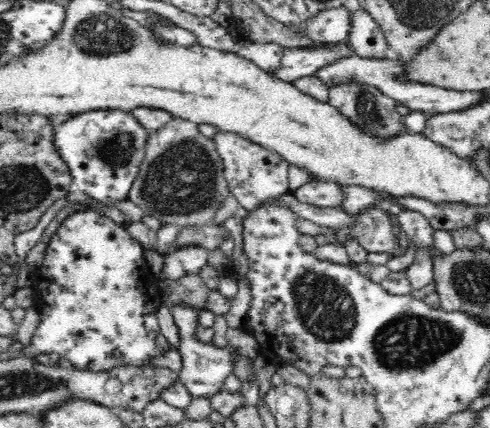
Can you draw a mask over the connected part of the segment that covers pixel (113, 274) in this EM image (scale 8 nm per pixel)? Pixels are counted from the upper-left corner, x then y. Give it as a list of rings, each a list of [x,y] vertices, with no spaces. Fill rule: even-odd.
[[[88,208],[86,210],[78,210],[66,217],[50,238],[43,261],[44,267],[42,269],[44,271],[40,269],[40,273],[48,279],[48,285],[42,291],[36,291],[35,293],[38,301],[42,301],[48,307],[44,307],[41,310],[42,315],[37,329],[33,333],[30,343],[28,345],[22,345],[19,351],[21,353],[19,357],[28,357],[35,361],[35,357],[38,357],[38,355],[58,353],[62,358],[70,361],[72,367],[76,367],[78,370],[88,371],[104,371],[116,366],[125,366],[126,364],[132,364],[134,366],[149,365],[150,361],[159,355],[156,349],[156,337],[158,337],[160,327],[156,313],[162,304],[163,292],[159,288],[159,278],[156,278],[150,270],[150,265],[148,265],[144,253],[146,253],[146,249],[144,249],[142,243],[132,237],[127,229],[121,227],[107,216],[104,216],[99,209]]]

